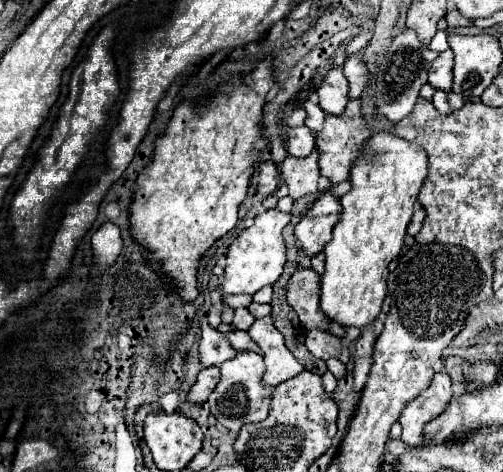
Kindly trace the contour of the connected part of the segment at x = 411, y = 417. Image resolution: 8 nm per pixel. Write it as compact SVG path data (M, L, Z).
M435 374L431 386L425 392L421 392L415 400L411 400L407 408L401 412L399 416L399 424L403 426L401 440L411 446L423 444L423 438L421 438L423 424L439 416L439 412L443 412L443 408L449 404L451 396L453 396L453 390L451 390L449 374Z

